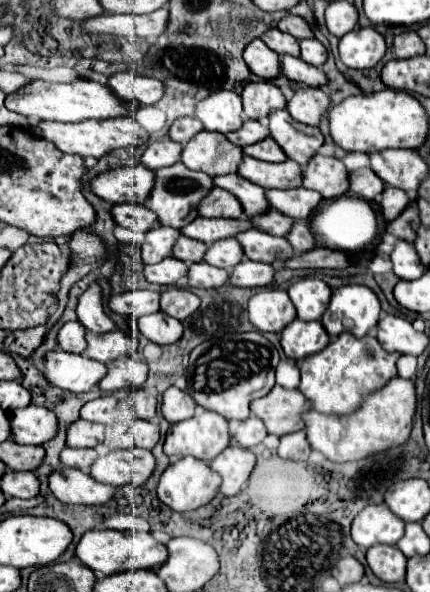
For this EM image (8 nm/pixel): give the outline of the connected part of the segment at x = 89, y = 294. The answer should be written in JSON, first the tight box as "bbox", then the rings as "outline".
{"bbox":[76,283,116,333],"outline":[[[94,283],[80,295],[78,305],[76,305],[76,315],[78,315],[78,321],[94,333],[106,333],[116,327],[112,319],[104,313],[100,287]]]}

